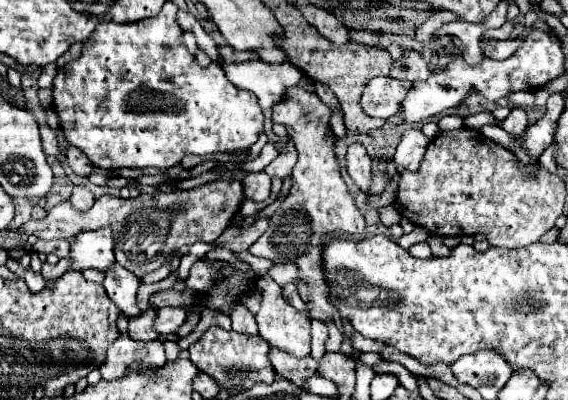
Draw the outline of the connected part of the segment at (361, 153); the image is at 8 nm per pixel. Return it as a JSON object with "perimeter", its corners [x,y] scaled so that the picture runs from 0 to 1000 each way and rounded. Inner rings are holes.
{"perimeter":[[[620,358],[613,368],[613,383],[609,383],[609,423],[616,433],[616,443],[623,448],[623,458],[641,478],[648,483],[648,443],[651,443],[651,388],[644,383],[641,363],[637,358]]]}

